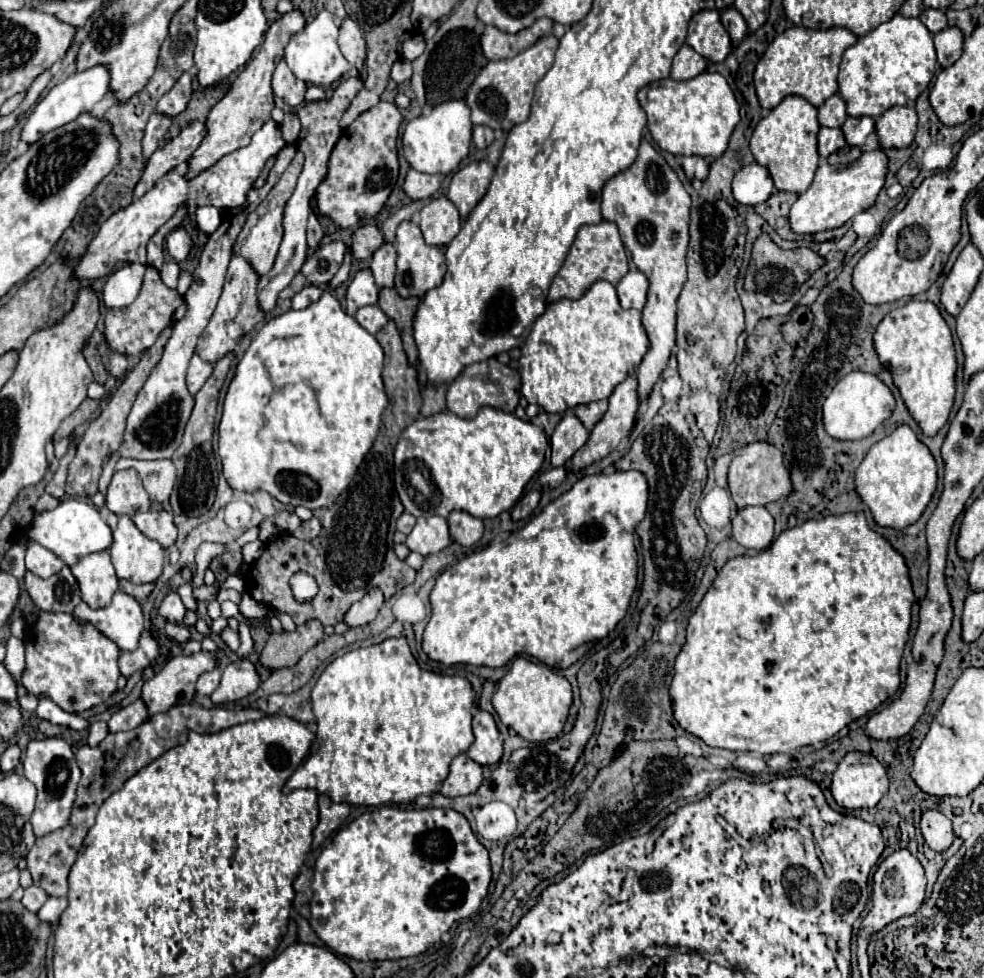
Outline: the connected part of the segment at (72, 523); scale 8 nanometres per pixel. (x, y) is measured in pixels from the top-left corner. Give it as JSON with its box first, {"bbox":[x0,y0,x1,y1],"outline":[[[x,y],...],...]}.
{"bbox":[27,497,111,567],"outline":[[[73,497],[61,499],[61,503],[51,511],[35,513],[27,535],[31,541],[37,541],[43,547],[47,547],[49,551],[53,551],[69,567],[75,565],[81,557],[85,557],[89,553],[103,551],[103,549],[111,547],[111,529],[101,519],[97,507],[93,507],[91,503],[85,503],[85,501],[73,499]]]}

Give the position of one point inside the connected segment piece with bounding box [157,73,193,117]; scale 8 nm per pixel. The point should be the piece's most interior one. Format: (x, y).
(172, 103)

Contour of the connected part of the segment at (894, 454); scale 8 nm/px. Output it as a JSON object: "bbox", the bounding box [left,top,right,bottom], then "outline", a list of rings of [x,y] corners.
{"bbox":[855,425,937,529],"outline":[[[901,425],[891,435],[877,441],[855,471],[855,491],[871,509],[877,525],[903,529],[915,523],[925,511],[937,487],[937,465],[929,449],[915,437],[915,433]]]}

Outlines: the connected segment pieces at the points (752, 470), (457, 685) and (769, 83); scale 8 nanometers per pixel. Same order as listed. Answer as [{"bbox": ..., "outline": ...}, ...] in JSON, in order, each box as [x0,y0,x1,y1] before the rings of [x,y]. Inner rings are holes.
[{"bbox":[729,441,791,507],"outline":[[[761,441],[751,443],[739,451],[739,455],[733,457],[729,467],[729,491],[733,495],[735,505],[747,507],[747,505],[767,505],[771,501],[777,501],[791,493],[791,479],[787,469],[783,467],[783,455],[773,445]]]},{"bbox":[283,637,473,805],"outline":[[[405,637],[399,639],[385,639],[379,645],[371,645],[371,647],[363,647],[363,649],[355,649],[349,651],[341,657],[337,657],[335,661],[331,661],[325,671],[321,673],[321,677],[317,679],[313,693],[313,713],[317,719],[317,737],[315,737],[315,747],[313,753],[307,757],[307,761],[303,761],[297,771],[289,777],[289,781],[285,783],[283,791],[291,793],[293,789],[315,789],[323,795],[329,795],[335,803],[351,803],[351,805],[383,805],[383,803],[397,803],[397,805],[411,805],[419,795],[433,795],[441,783],[447,779],[449,775],[449,763],[453,757],[465,753],[471,743],[473,743],[473,731],[471,731],[471,707],[473,707],[473,689],[471,683],[463,677],[447,677],[447,675],[435,675],[429,671],[419,669],[415,657],[411,655],[411,649],[405,641]]]},{"bbox":[753,27,857,109],"outline":[[[791,27],[783,31],[767,47],[753,73],[753,85],[757,91],[759,105],[763,109],[775,109],[789,95],[799,95],[815,107],[823,105],[825,99],[837,93],[837,73],[841,55],[855,41],[857,37],[843,27],[831,27],[827,31]]]}]

